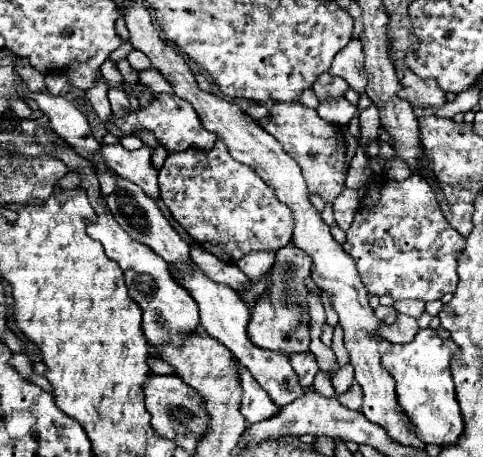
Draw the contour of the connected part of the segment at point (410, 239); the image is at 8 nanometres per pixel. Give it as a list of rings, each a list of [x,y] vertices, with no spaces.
[[[380,173],[378,185],[378,203],[358,209],[342,245],[356,261],[368,293],[376,297],[388,295],[394,301],[436,301],[446,293],[454,293],[458,287],[456,261],[466,247],[466,239],[442,215],[430,185],[418,173],[404,181],[388,179]]]

